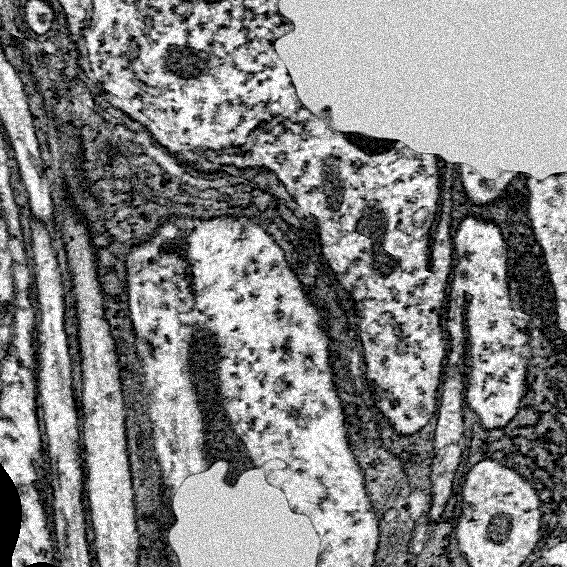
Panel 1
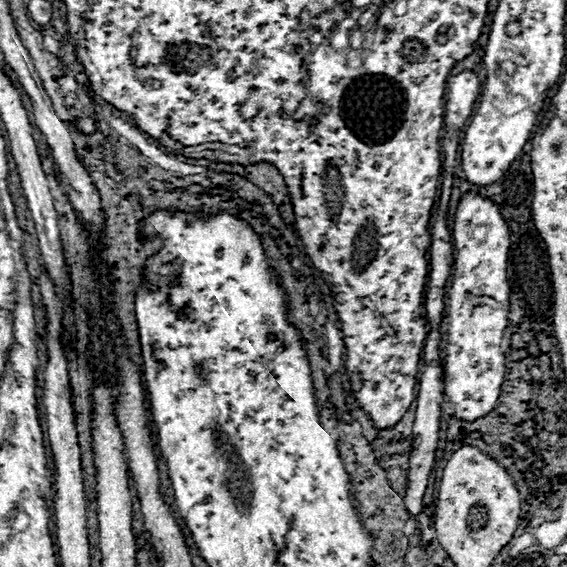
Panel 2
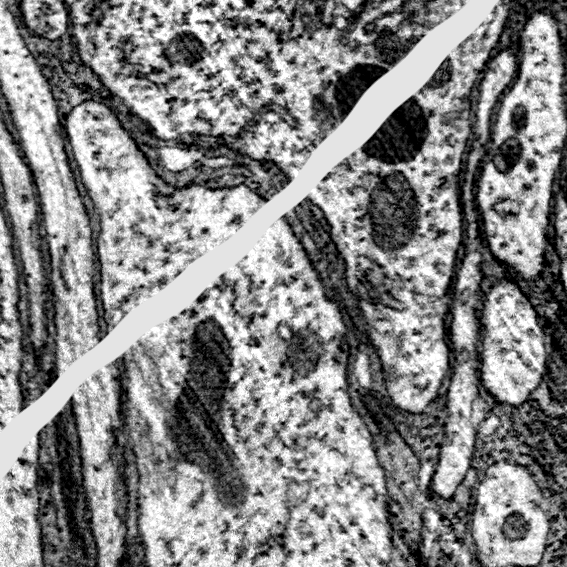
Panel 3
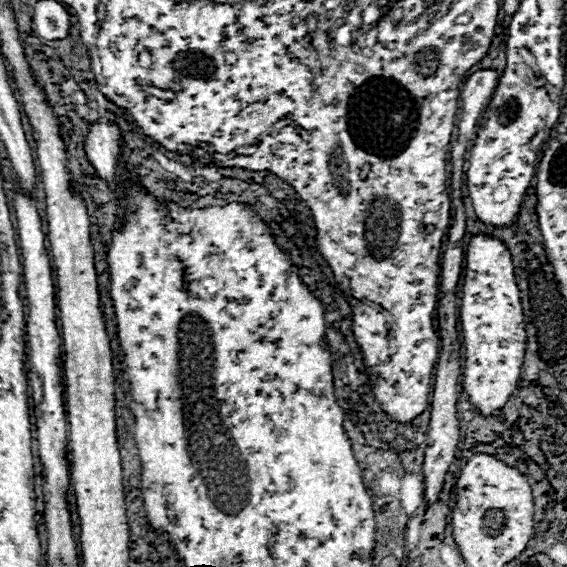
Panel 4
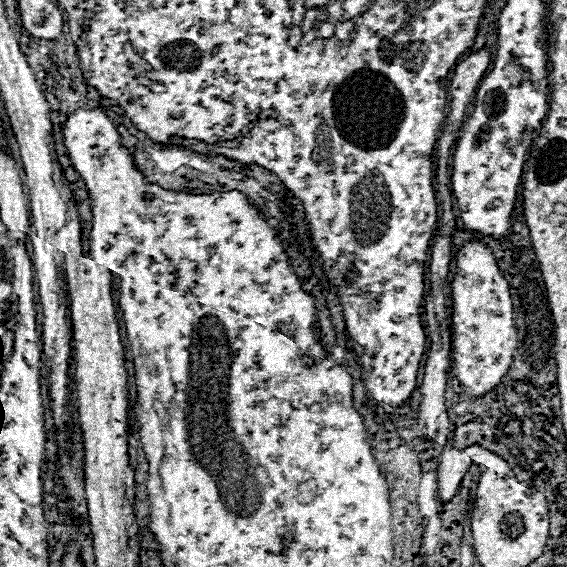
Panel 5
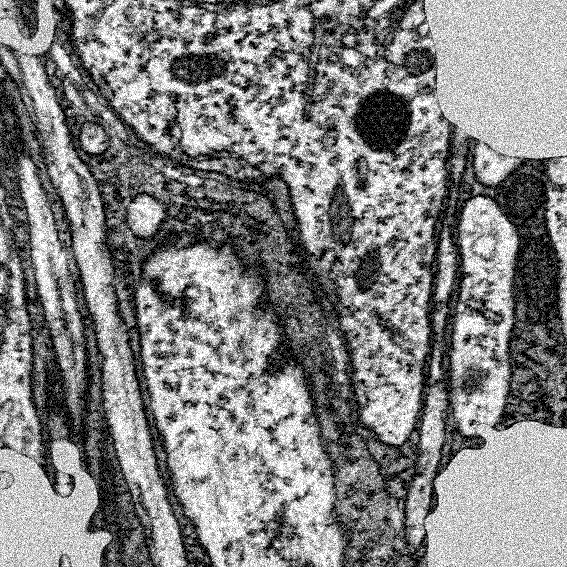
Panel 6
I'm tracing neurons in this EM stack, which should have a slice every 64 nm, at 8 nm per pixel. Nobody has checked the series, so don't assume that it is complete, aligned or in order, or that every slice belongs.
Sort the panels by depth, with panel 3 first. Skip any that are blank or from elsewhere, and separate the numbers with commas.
3, 5, 4, 1, 2, 6

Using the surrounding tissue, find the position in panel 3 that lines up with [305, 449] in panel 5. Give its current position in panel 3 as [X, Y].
[297, 449]

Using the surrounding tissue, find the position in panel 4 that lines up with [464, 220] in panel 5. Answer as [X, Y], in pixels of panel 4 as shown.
[478, 227]

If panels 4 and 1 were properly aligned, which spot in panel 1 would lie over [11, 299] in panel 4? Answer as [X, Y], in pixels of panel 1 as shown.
[20, 304]

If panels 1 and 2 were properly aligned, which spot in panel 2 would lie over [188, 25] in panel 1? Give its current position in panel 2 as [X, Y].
[188, 19]

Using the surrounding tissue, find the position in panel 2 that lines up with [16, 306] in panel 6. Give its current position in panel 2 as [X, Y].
[25, 317]

